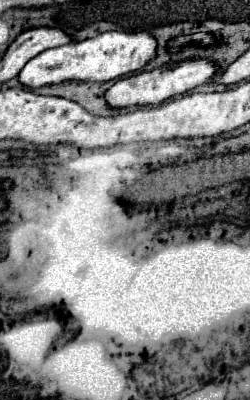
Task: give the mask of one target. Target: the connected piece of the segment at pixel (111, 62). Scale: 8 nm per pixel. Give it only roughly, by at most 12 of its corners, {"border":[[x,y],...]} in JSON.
{"border":[[146,32],[96,38],[36,54],[26,88],[108,82],[156,58]]}

